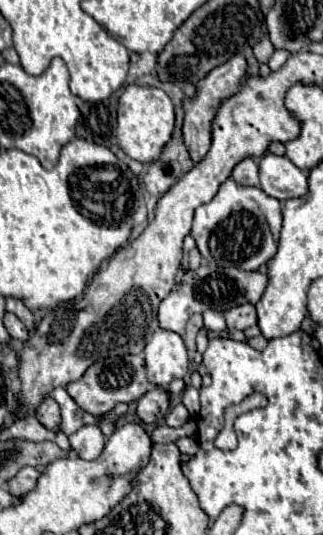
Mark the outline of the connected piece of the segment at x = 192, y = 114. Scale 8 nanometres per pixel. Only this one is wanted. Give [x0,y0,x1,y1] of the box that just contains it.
[183,56,247,162]

